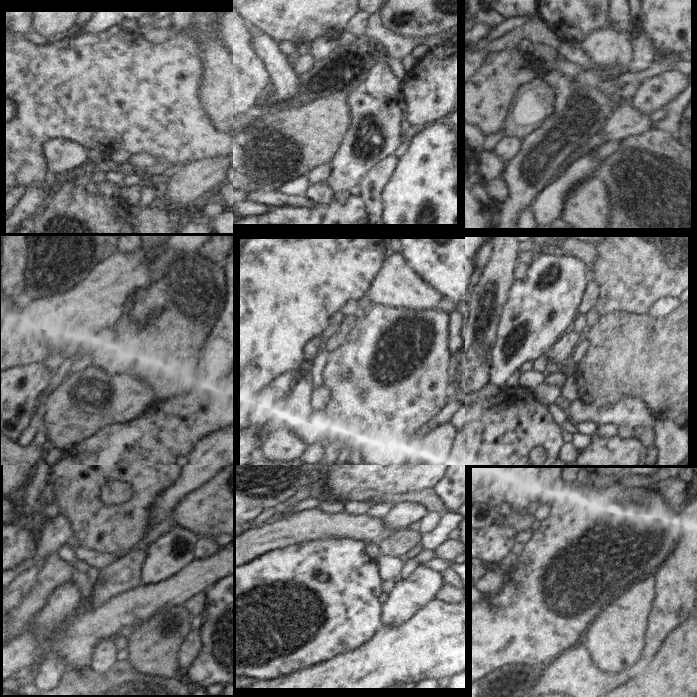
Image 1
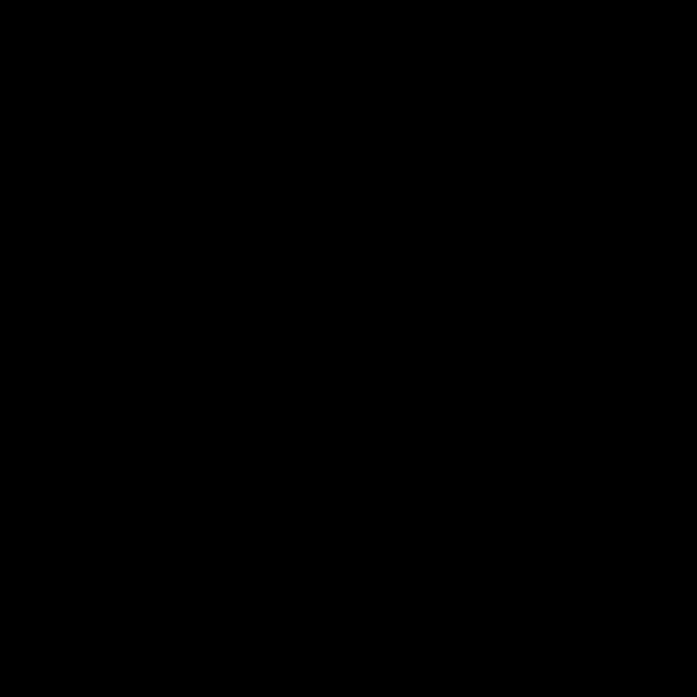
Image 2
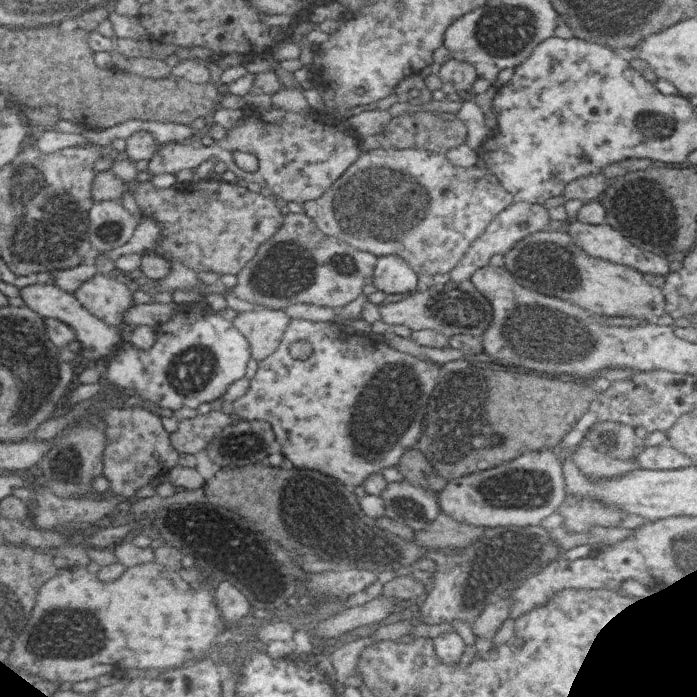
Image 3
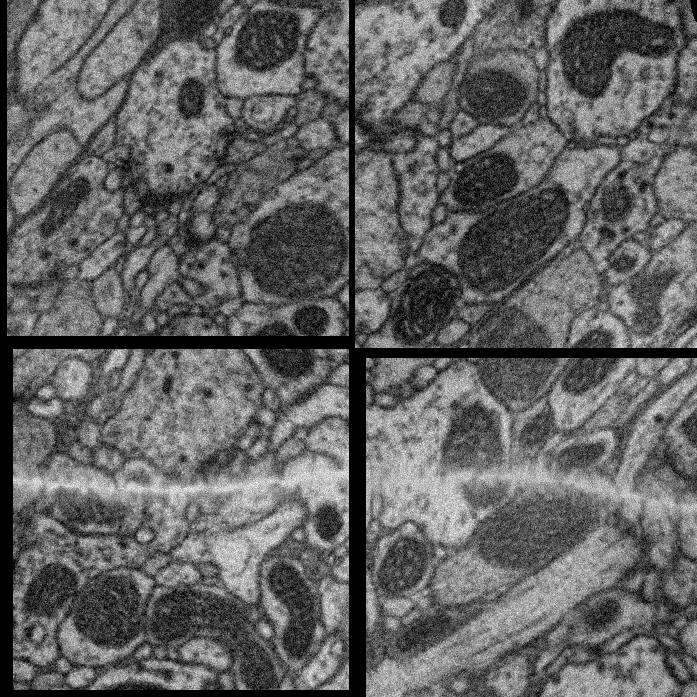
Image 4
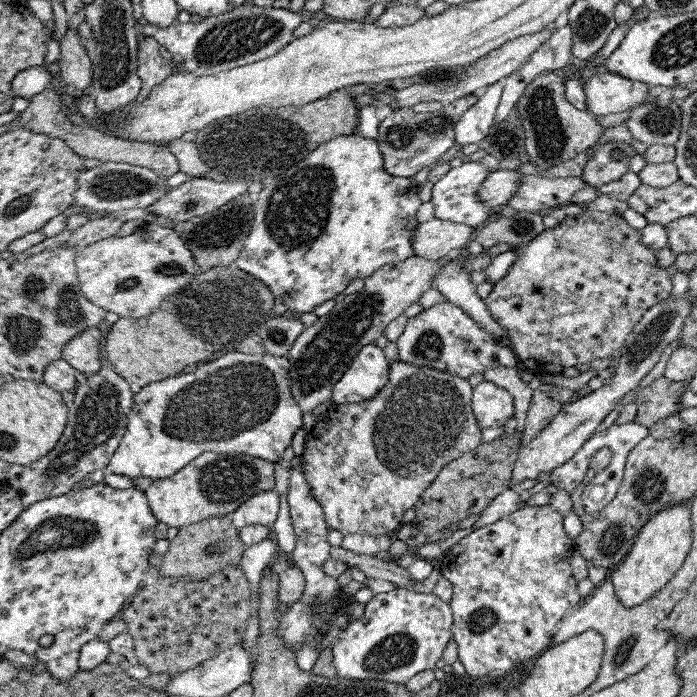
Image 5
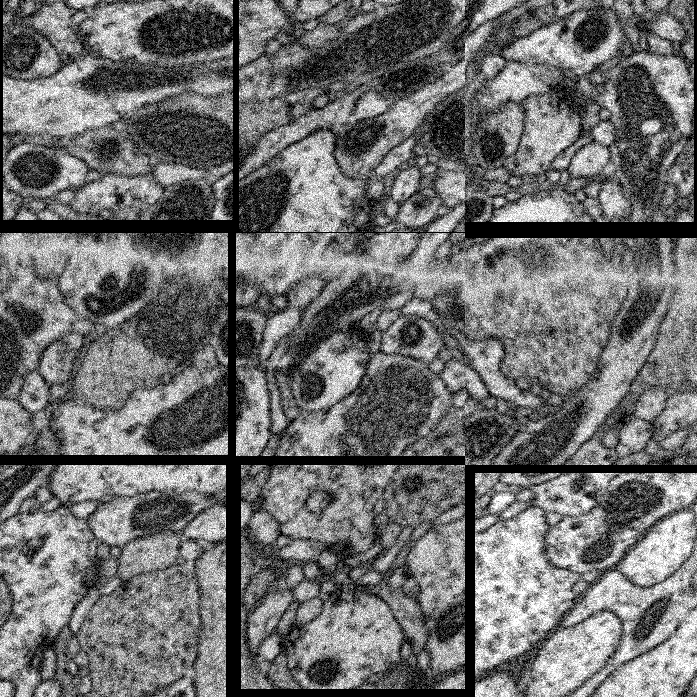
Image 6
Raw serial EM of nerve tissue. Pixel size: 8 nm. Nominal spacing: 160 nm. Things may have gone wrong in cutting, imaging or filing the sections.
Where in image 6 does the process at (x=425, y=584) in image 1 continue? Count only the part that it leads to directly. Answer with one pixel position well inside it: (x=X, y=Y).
(x=354, y=635)

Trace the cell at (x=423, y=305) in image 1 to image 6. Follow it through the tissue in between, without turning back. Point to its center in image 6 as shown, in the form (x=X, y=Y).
(x=399, y=239)

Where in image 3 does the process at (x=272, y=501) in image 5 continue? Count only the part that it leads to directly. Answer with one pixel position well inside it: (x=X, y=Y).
(x=603, y=240)

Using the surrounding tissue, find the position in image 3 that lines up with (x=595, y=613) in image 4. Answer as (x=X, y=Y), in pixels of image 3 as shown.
(x=316, y=631)

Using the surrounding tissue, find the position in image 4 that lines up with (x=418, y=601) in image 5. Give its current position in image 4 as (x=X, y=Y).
(x=262, y=86)

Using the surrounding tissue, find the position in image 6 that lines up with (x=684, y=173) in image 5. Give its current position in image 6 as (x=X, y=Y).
(x=612, y=157)

